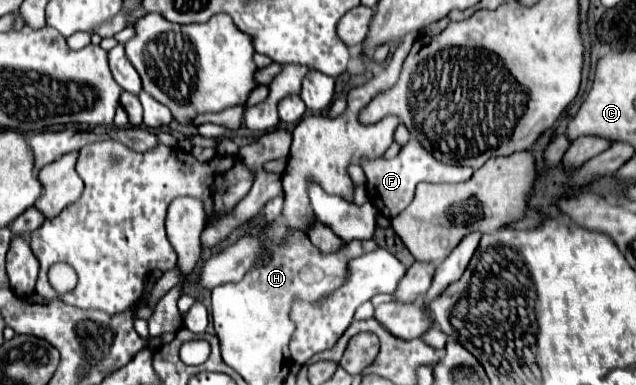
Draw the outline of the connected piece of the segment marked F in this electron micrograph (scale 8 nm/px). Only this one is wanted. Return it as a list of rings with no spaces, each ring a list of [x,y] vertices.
[[[411,138],[401,152],[395,158],[373,158],[367,160],[363,158],[363,162],[359,162],[359,166],[365,172],[365,188],[367,194],[371,198],[371,204],[385,216],[385,218],[393,218],[395,214],[399,214],[401,210],[405,210],[411,200],[413,200],[413,192],[415,186],[419,182],[449,182],[449,184],[457,184],[457,182],[465,182],[471,178],[473,168],[467,166],[455,166],[455,164],[443,164],[437,158],[433,158],[417,138]]]

